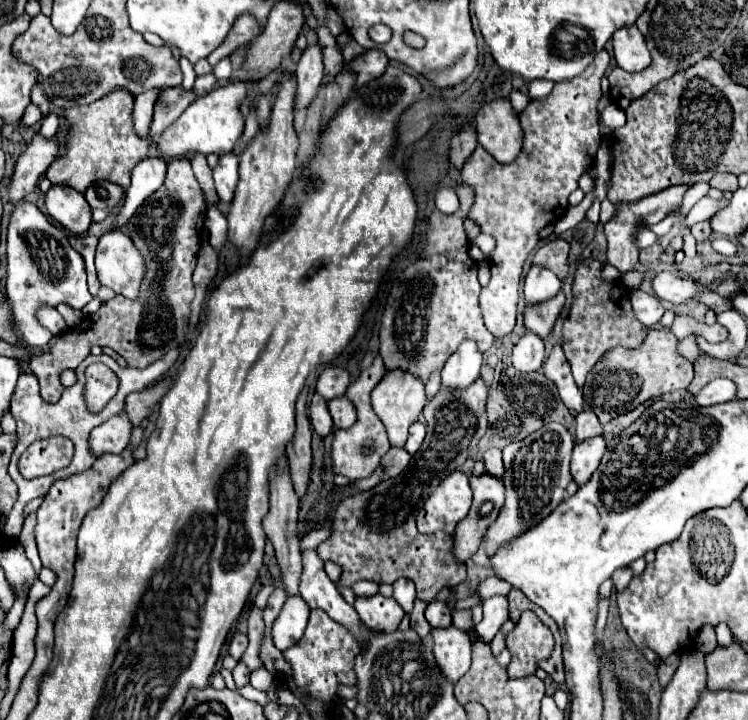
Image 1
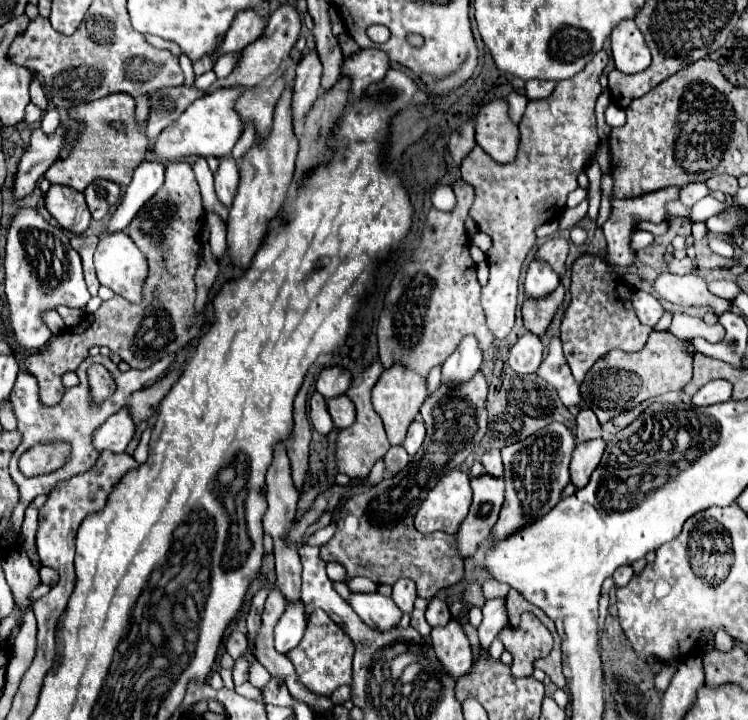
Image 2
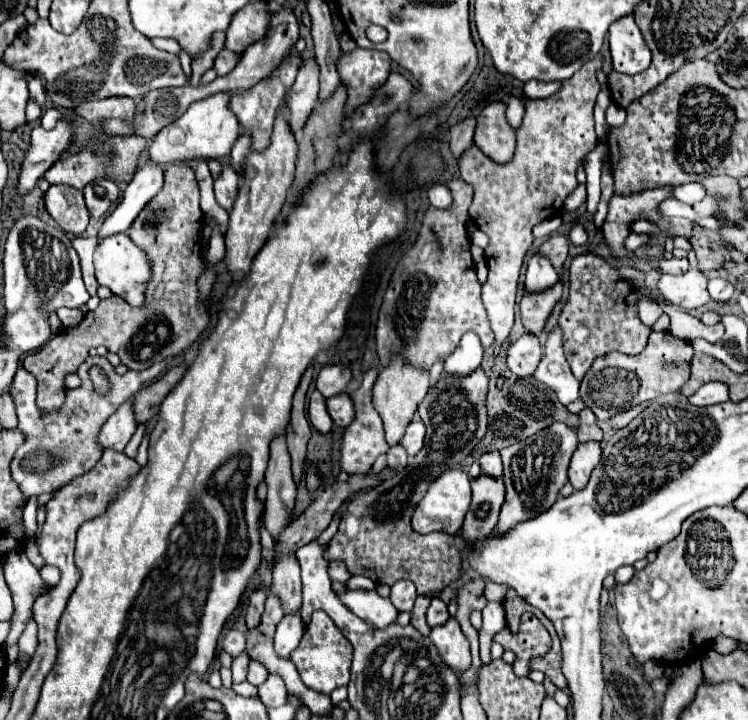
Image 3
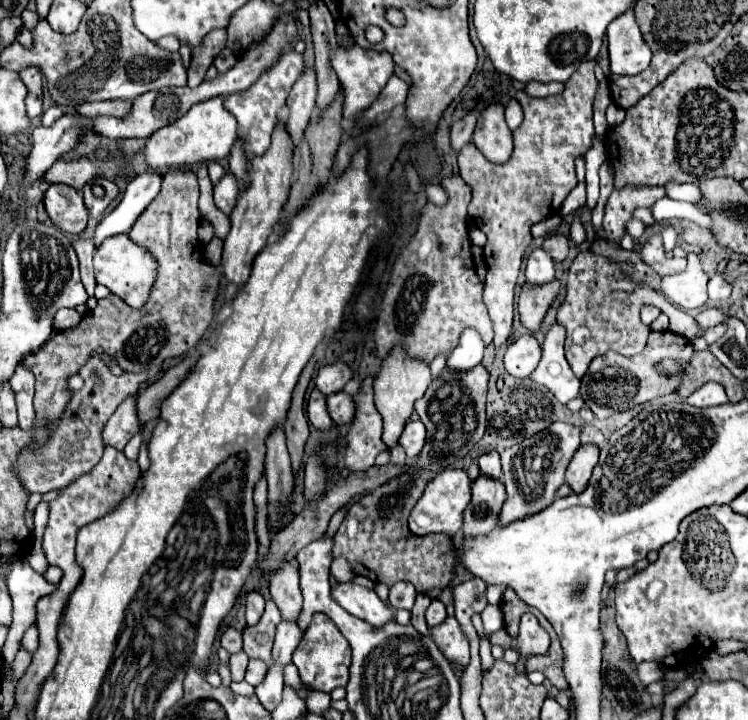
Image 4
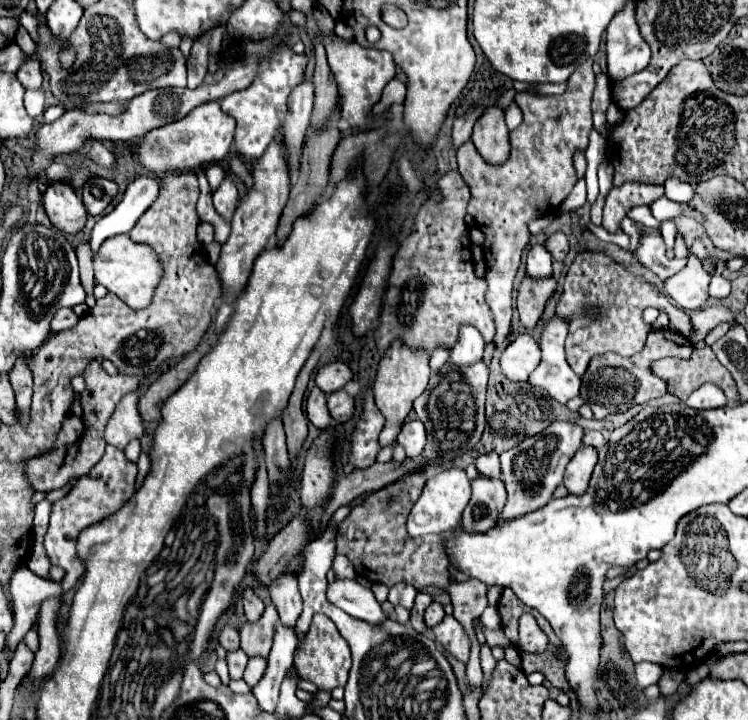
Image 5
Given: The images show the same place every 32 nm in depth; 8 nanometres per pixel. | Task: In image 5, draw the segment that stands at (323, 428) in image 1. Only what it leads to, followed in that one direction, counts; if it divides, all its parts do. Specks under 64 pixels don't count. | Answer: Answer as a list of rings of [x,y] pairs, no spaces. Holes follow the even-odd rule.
[[[312,388],[308,400],[306,400],[306,414],[308,414],[308,420],[320,428],[320,430],[326,430],[330,426],[330,414],[328,414],[328,408],[326,408],[326,396],[324,392],[320,392],[320,388]]]

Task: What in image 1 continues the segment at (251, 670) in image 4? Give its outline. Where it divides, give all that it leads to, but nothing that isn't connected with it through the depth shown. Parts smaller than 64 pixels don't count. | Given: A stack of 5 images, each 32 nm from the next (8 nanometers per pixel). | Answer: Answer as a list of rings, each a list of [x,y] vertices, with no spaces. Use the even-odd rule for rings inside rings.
[[[260,668],[258,672],[252,672],[252,674],[250,674],[250,684],[252,684],[256,690],[262,690],[262,692],[268,692],[268,690],[270,690],[272,680],[274,680],[274,676],[272,676],[266,668]]]

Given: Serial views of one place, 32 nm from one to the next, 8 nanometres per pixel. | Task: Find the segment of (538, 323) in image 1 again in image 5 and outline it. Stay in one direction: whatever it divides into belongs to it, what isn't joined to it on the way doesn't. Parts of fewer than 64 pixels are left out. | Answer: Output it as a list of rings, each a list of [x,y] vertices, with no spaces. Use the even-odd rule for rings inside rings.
[[[524,278],[520,288],[518,288],[518,314],[520,314],[520,322],[528,328],[534,330],[544,314],[546,302],[550,300],[550,296],[556,292],[558,282],[552,280],[528,280]]]

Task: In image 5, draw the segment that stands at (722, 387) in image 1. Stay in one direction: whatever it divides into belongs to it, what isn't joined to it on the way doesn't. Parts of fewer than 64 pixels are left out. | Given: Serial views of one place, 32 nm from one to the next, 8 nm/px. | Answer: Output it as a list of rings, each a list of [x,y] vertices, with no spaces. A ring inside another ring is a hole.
[[[704,384],[696,392],[690,394],[686,404],[692,408],[698,408],[698,410],[706,410],[706,408],[720,408],[720,406],[728,404],[728,400],[716,384]]]

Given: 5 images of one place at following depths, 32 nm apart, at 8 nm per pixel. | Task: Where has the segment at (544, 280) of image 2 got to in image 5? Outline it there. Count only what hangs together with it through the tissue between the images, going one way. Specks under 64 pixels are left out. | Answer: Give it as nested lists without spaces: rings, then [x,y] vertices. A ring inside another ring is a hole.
[[[542,244],[530,248],[526,276],[532,278],[532,280],[552,278],[552,256],[548,254],[548,250]]]

